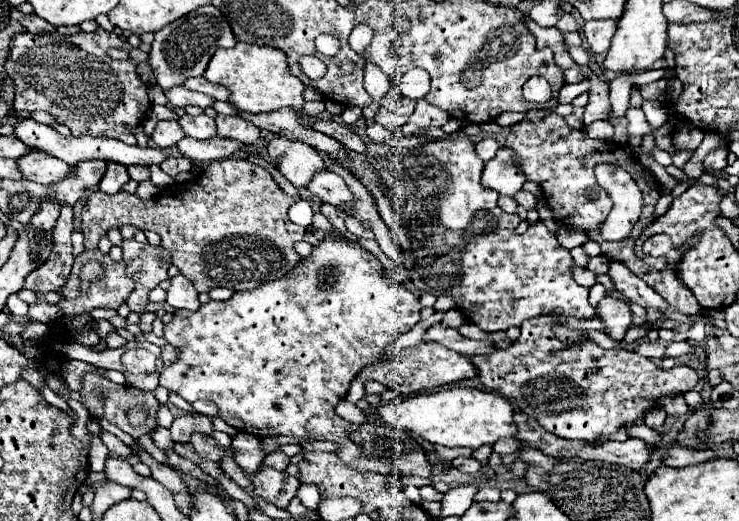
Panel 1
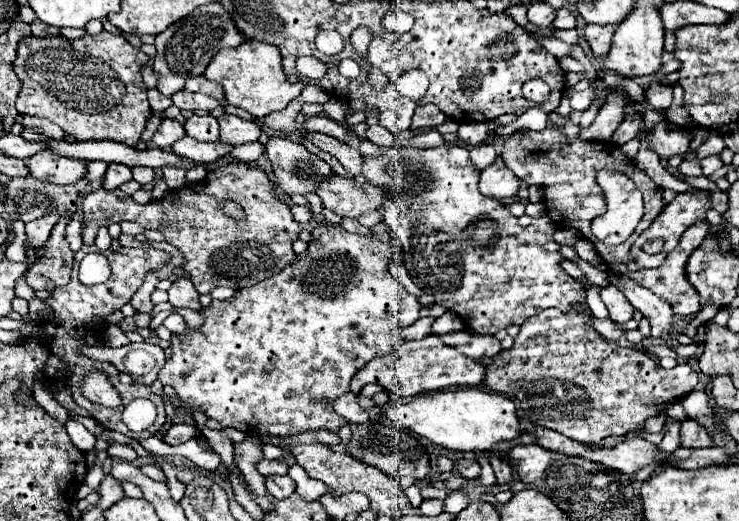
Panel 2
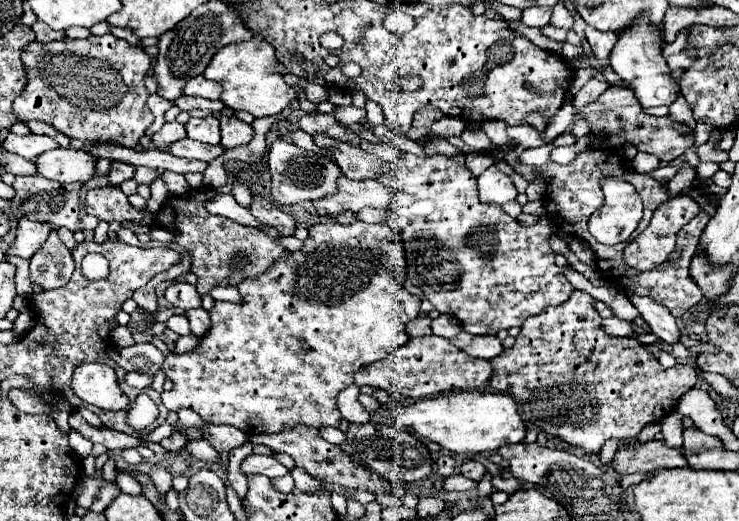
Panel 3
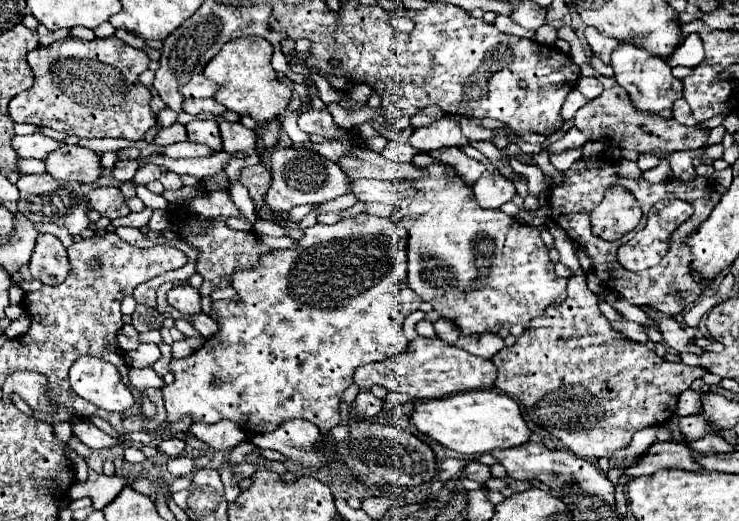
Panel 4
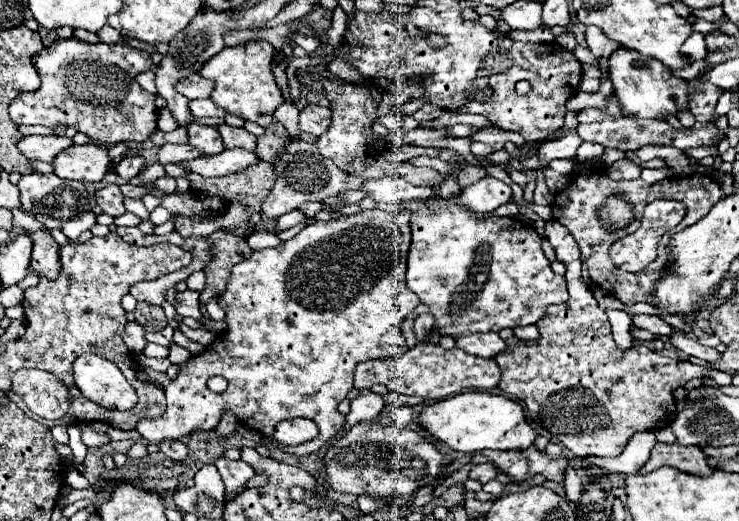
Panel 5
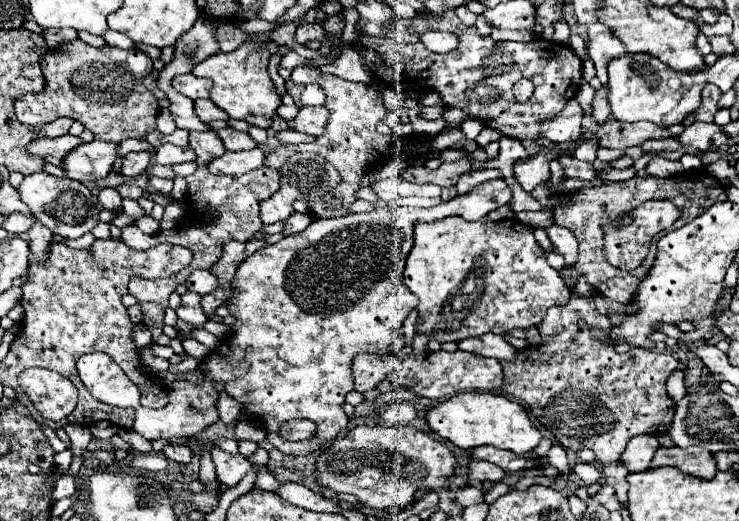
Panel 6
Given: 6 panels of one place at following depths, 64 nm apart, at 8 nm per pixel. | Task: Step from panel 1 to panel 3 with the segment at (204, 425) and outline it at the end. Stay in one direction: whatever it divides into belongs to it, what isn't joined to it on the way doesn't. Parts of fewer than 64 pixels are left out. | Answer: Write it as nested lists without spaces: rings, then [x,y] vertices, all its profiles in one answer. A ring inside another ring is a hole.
[[[174,432],[170,438],[164,438],[164,440],[160,442],[160,446],[162,446],[166,452],[176,454],[180,448],[186,446],[186,442],[188,442],[188,438],[186,438],[182,432]]]

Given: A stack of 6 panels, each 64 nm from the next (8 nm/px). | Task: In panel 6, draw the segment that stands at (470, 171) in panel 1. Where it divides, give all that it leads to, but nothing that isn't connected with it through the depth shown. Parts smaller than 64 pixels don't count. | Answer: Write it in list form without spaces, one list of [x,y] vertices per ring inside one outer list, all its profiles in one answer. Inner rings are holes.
[[[448,218],[436,224],[418,224],[414,230],[414,246],[408,254],[404,282],[418,302],[416,332],[430,340],[460,342],[486,332],[508,334],[514,328],[538,326],[552,306],[564,306],[570,300],[570,290],[564,288],[560,274],[548,266],[546,252],[534,240],[530,226],[516,218],[490,222],[486,218],[466,222],[462,218]]]

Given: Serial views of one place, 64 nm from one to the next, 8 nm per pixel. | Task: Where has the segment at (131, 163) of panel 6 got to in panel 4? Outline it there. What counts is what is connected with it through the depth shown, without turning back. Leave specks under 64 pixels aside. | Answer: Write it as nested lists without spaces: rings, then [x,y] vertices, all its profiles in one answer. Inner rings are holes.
[[[118,160],[112,170],[112,176],[120,182],[130,182],[138,168],[140,168],[140,162],[136,162],[136,160]]]

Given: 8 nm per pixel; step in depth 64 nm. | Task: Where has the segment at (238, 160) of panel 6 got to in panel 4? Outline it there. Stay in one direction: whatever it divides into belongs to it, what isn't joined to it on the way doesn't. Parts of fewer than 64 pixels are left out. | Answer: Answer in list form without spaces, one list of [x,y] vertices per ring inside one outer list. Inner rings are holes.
[[[220,150],[220,152],[214,152],[204,158],[186,158],[186,160],[168,160],[166,156],[156,154],[156,156],[150,156],[146,162],[158,164],[160,168],[168,168],[176,174],[192,174],[196,178],[208,178],[208,176],[216,176],[216,174],[224,172],[226,164],[232,158],[236,158],[236,156]]]

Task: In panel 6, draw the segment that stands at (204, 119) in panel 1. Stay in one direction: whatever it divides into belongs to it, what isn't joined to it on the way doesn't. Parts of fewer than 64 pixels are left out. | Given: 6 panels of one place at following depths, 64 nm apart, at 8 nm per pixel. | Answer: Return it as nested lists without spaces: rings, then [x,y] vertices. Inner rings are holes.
[[[190,132],[190,148],[198,156],[196,158],[198,170],[192,176],[186,178],[186,182],[188,182],[188,210],[190,210],[186,214],[188,220],[178,224],[176,228],[158,232],[154,236],[144,234],[136,226],[126,226],[126,228],[122,228],[122,240],[130,250],[136,250],[136,252],[150,250],[158,244],[180,244],[184,248],[190,248],[194,258],[182,272],[174,274],[172,278],[148,280],[148,278],[142,278],[142,276],[134,276],[128,286],[130,286],[130,294],[138,302],[156,302],[162,308],[168,308],[168,296],[176,290],[176,286],[186,284],[188,276],[194,270],[212,268],[220,260],[222,248],[224,248],[226,242],[230,242],[230,240],[240,240],[240,242],[252,240],[252,236],[262,228],[260,202],[270,198],[272,192],[276,192],[276,188],[280,188],[280,174],[276,170],[268,168],[268,166],[252,170],[250,174],[238,174],[238,176],[210,174],[208,164],[224,152],[222,142],[216,136],[216,132]]]

